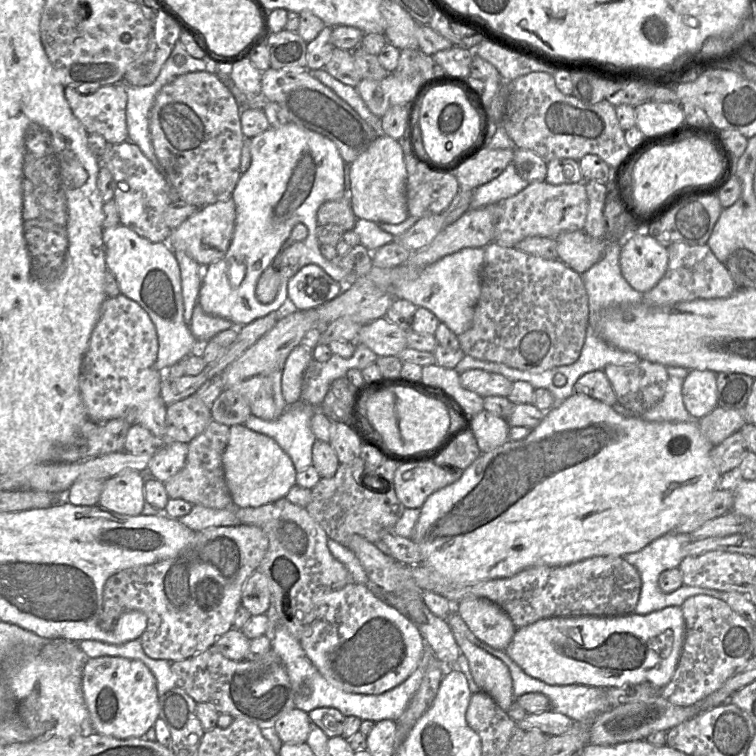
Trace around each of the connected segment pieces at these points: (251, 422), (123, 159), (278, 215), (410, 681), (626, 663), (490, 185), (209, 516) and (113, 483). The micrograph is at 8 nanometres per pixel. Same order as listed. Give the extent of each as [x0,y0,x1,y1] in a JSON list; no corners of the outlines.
[[243,401,319,472],[99,141,172,243],[197,122,358,327],[272,624,433,720],[505,606,684,689],[470,162,529,209],[177,505,239,532],[98,470,146,515]]

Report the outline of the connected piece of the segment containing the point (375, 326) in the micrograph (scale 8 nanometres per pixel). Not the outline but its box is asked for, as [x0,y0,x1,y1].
[355,317,407,357]

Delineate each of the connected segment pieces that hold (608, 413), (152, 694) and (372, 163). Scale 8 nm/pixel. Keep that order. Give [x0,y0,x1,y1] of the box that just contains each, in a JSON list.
[[411,392,722,584],[82,656,159,739],[350,134,408,224]]

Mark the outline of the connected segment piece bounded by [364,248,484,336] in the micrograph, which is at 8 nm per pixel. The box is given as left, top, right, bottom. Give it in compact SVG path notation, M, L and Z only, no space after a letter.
M465 248L423 269L413 269L405 264L392 268L372 266L364 277L394 298L405 299L417 307L430 310L440 322L459 336L469 329L473 321L481 293L483 262L484 248Z

